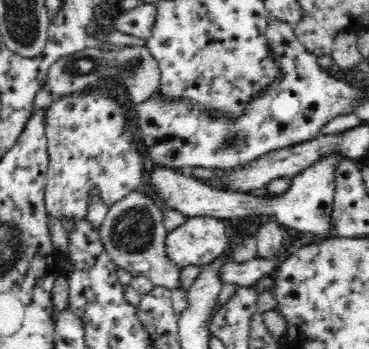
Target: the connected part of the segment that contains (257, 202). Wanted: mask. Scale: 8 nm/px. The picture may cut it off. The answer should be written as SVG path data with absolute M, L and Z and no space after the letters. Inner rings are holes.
M334 150L322 154L314 160L312 166L304 168L290 177L290 186L282 194L270 196L254 196L250 193L217 190L208 186L201 179L186 172L178 172L170 167L153 165L150 185L154 187L156 196L173 209L179 210L187 217L210 217L223 219L229 224L236 220L248 220L253 217L274 218L277 223L288 228L288 232L313 232L318 236L326 236L330 230L330 212L332 212L332 198L335 190L335 172L340 163L348 159L343 152Z

